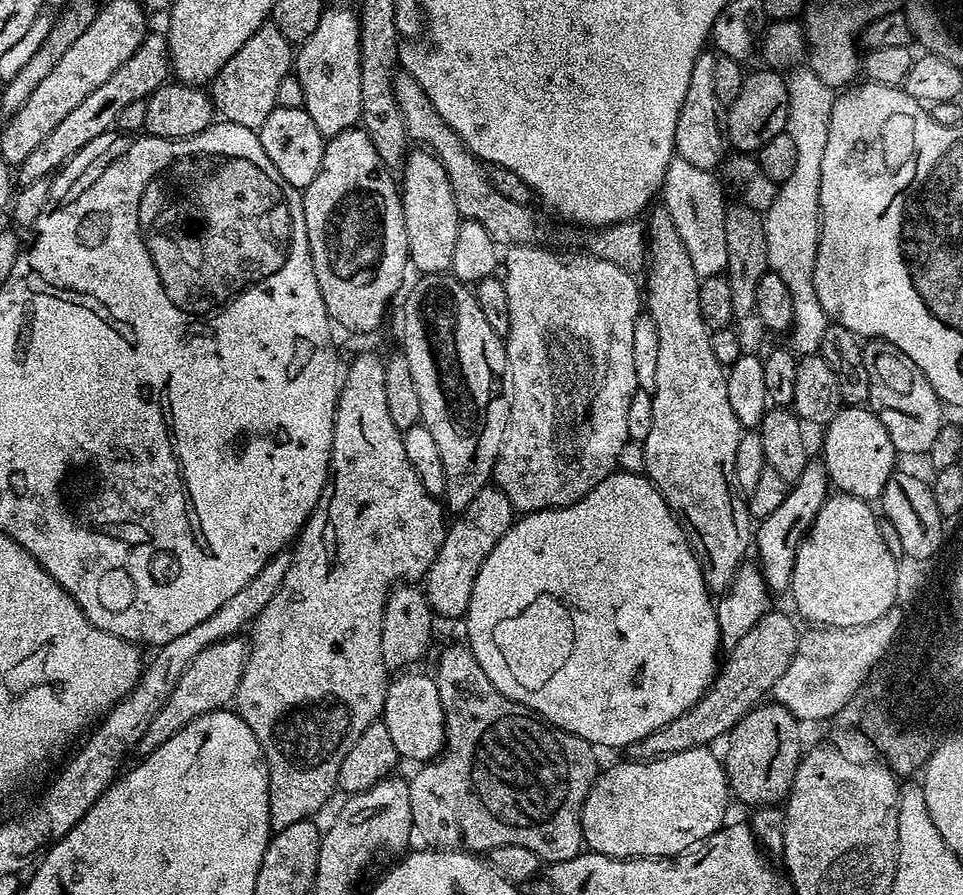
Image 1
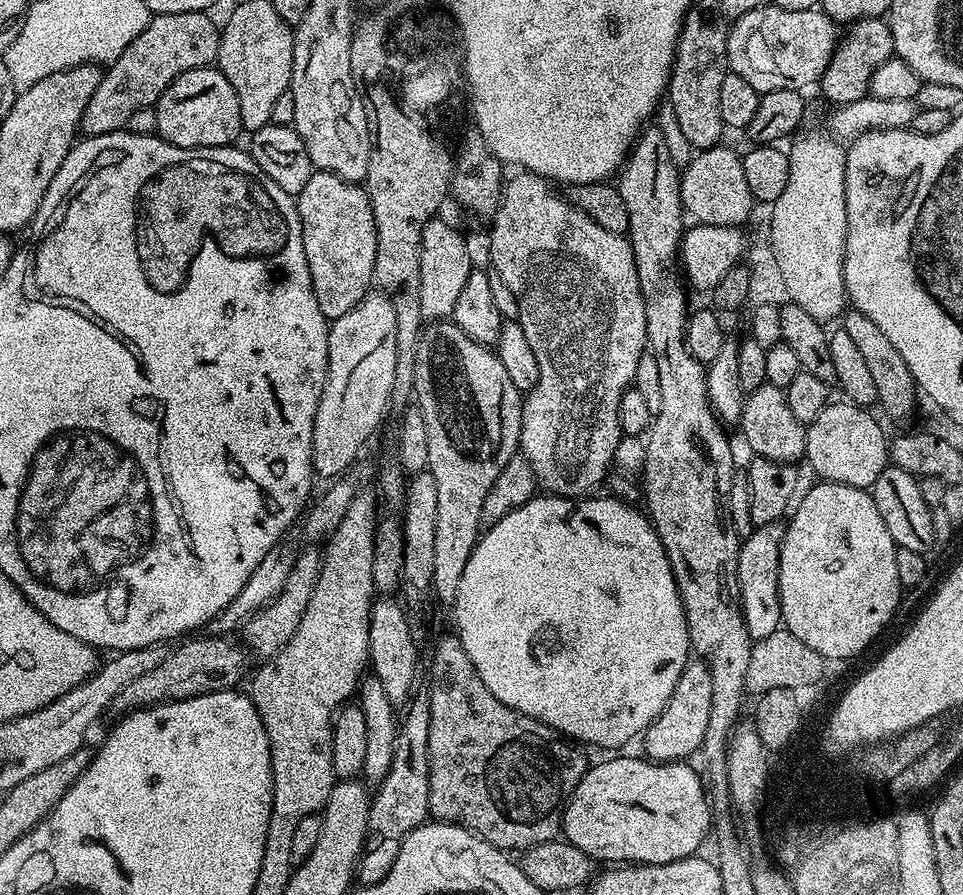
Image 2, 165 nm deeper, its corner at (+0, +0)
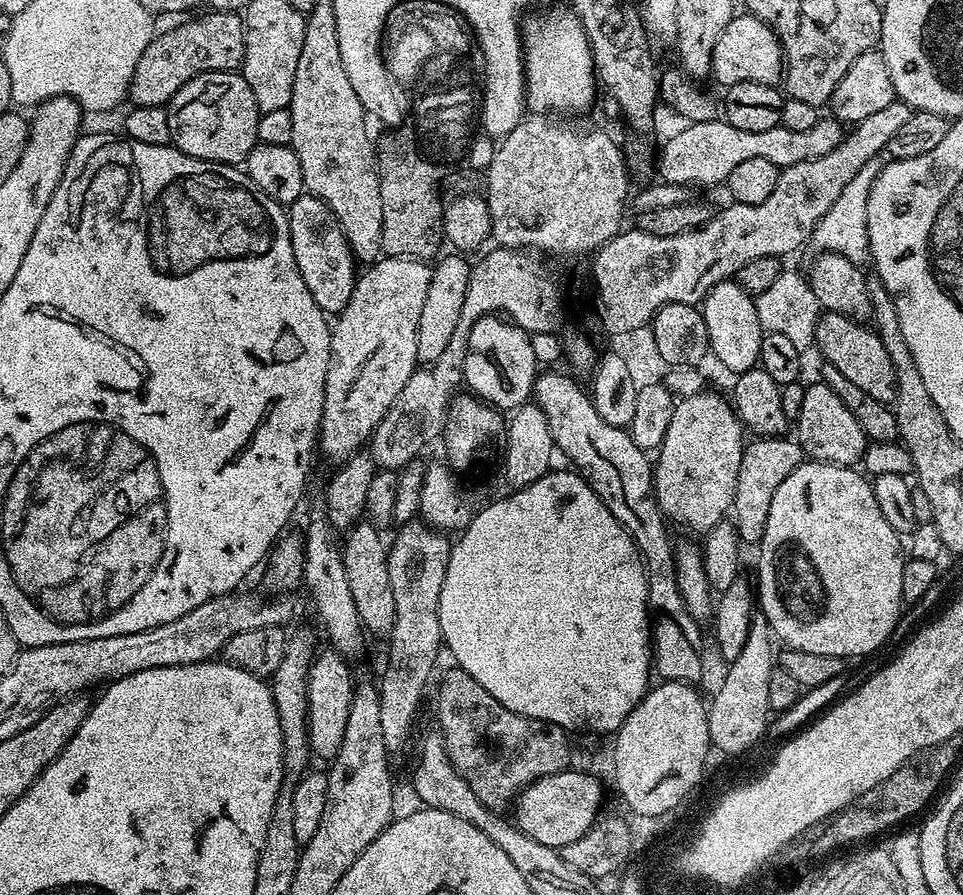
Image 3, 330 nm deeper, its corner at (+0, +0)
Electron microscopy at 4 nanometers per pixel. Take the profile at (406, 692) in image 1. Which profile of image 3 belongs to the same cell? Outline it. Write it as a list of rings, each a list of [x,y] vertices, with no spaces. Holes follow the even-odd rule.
[[[356,522],[349,528],[342,540],[346,582],[350,582],[350,594],[365,629],[380,638],[387,637],[396,625],[394,614],[394,590],[390,590],[388,573],[388,549],[386,540],[380,537],[381,529],[371,522]]]

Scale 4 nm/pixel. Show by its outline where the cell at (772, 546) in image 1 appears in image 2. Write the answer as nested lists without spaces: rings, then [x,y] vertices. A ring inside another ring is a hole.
[[[780,522],[753,527],[749,536],[743,537],[738,554],[738,586],[740,609],[744,611],[744,625],[752,641],[761,640],[781,631],[780,595],[778,594],[778,566],[784,541],[785,525]]]

